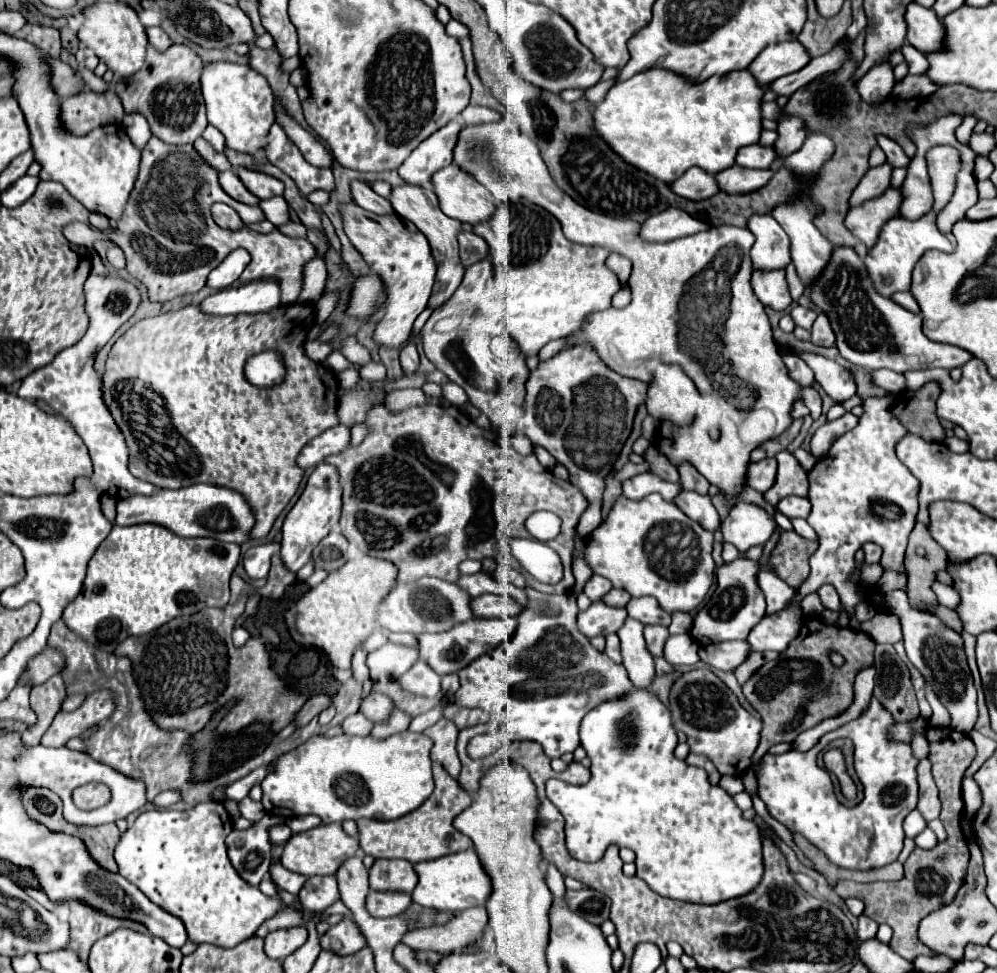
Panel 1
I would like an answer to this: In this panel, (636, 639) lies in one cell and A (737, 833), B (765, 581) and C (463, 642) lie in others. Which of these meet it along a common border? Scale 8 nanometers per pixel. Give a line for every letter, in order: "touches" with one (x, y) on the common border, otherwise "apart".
A: touches (641, 688)
B: apart
C: apart

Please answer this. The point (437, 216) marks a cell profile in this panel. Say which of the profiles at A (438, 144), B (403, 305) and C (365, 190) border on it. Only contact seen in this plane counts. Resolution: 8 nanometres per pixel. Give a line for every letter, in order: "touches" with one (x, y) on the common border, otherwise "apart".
A: touches (417, 185)
B: touches (430, 249)
C: touches (392, 205)

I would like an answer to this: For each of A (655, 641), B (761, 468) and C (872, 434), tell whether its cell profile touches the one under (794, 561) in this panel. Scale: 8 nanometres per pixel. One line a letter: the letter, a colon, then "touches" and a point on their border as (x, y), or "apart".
A: apart
B: apart
C: touches (809, 566)

